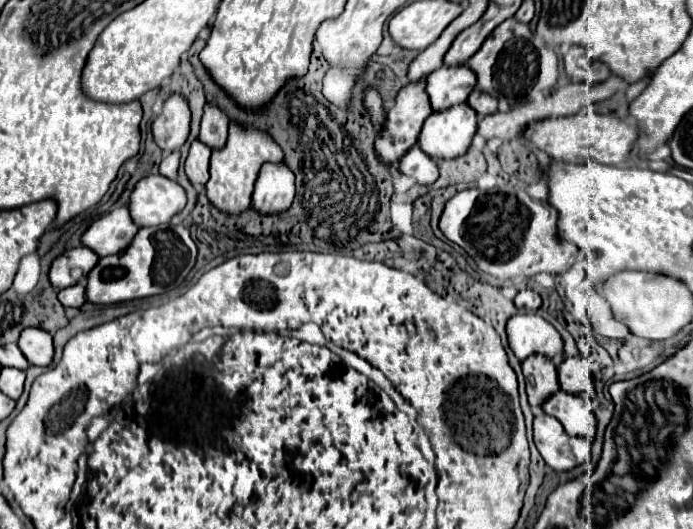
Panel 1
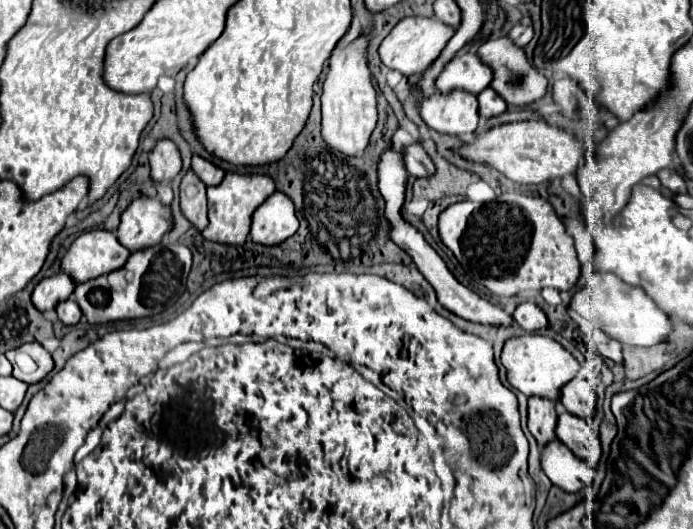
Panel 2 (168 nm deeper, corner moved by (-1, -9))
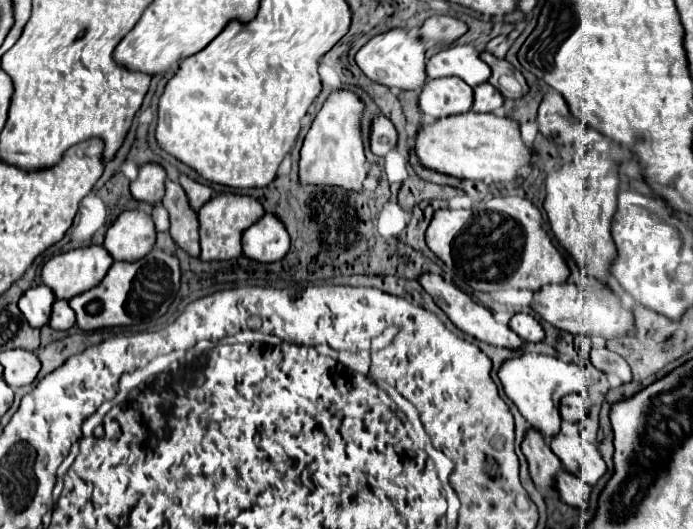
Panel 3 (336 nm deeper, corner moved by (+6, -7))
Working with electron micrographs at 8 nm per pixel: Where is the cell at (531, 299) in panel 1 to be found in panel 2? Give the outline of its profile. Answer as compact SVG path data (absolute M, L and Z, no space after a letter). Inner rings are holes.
M524 302L520 304L516 310L514 310L514 320L526 330L526 332L534 332L534 330L540 330L544 326L548 326L548 320L546 320L546 314L532 302Z

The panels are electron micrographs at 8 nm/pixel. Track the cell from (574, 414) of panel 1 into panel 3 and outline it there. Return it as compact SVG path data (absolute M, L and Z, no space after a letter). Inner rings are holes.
M557 434L551 442L551 450L561 460L567 472L575 474L589 486L595 486L599 478L607 472L607 464L603 462L597 446L589 444L579 436L573 438Z

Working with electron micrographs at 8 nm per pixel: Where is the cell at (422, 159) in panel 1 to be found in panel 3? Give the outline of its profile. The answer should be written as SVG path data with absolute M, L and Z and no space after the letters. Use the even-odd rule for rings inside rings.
M375 116L371 122L371 136L369 146L371 152L377 156L385 156L397 142L397 130L385 116Z

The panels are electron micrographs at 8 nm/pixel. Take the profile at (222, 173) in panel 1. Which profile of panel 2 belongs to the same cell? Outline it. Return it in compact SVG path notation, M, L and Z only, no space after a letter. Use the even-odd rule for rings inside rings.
M226 172L224 180L216 188L208 188L208 228L204 228L206 240L224 244L244 244L250 232L254 210L274 192L274 180L266 174L238 174Z

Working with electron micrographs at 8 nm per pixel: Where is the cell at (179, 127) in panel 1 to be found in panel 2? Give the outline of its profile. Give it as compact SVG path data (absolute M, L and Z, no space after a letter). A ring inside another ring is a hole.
M160 140L150 152L150 168L152 168L152 178L156 182L172 180L182 168L182 158L176 142Z

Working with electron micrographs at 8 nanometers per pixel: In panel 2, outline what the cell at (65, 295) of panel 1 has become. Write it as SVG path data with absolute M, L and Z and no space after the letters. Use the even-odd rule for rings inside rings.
M68 298L68 300L60 302L60 304L56 306L56 312L58 312L58 318L60 318L64 324L68 324L68 326L76 324L76 322L80 320L80 316L82 316L82 310L80 310L80 306L74 302L74 298Z

